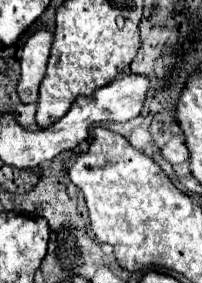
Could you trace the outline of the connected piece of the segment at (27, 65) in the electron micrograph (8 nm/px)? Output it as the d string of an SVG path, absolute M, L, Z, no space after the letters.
M36 30L24 44L20 60L22 74L18 82L18 96L24 104L36 102L40 96L38 88L46 74L50 48L52 48L52 32L48 30Z

